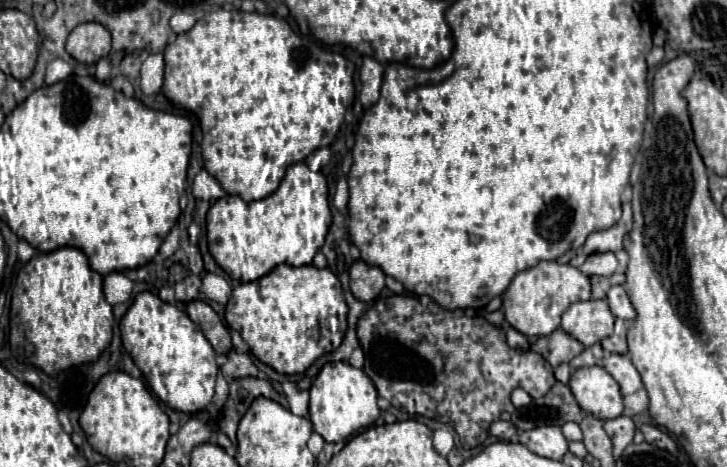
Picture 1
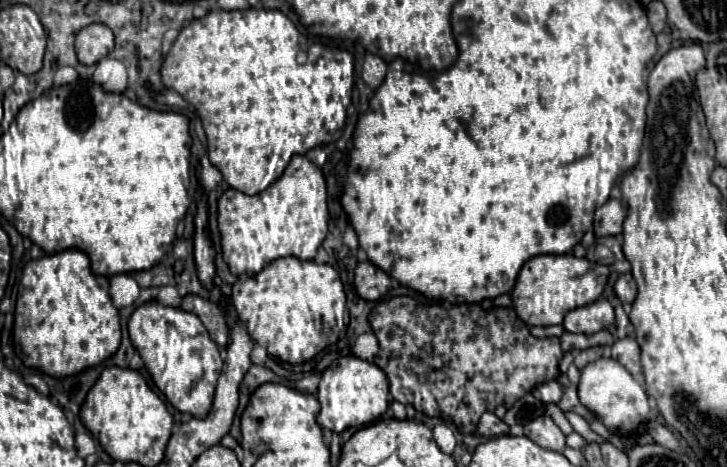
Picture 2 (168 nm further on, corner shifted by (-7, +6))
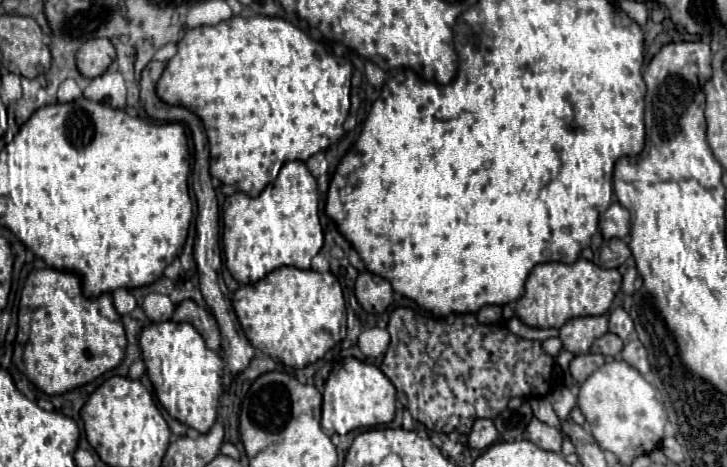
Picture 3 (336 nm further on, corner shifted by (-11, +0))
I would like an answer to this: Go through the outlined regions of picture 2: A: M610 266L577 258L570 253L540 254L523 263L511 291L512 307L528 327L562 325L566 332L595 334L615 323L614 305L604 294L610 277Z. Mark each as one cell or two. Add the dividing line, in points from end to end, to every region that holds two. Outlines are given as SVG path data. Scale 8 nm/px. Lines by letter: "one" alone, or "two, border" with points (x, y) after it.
A: two, border (602, 296), (590, 303), (571, 309), (563, 317), (562, 324)

